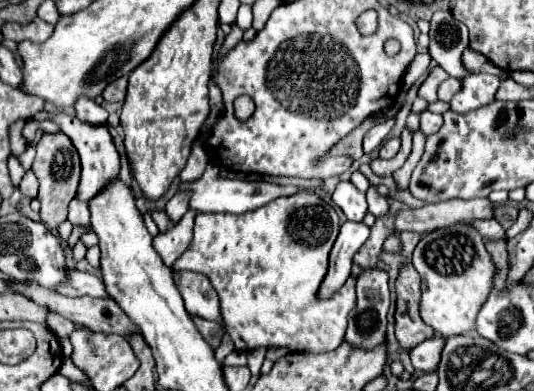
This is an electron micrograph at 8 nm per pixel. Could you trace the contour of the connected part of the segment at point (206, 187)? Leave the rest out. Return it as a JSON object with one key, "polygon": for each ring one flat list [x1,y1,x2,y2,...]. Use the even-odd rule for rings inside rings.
{"polygon":[[214,164,206,166,206,172,194,180,194,182,180,182,178,192,188,192,190,202,188,208,196,212,224,212,224,214,244,214,250,210,256,210,280,196,290,196,296,192,294,186,278,186,270,182,250,182,250,180,240,180,240,178,222,178,220,170]]}

